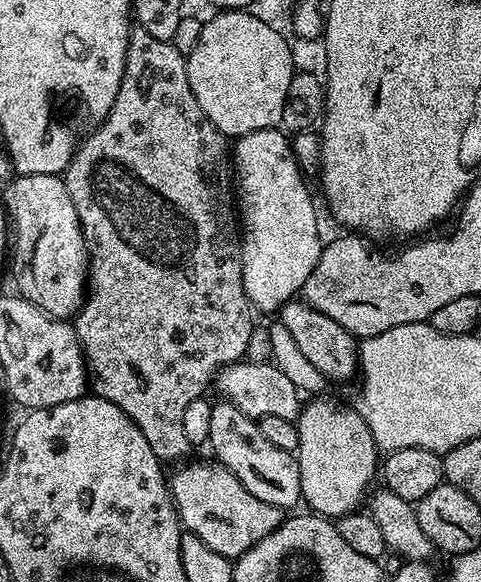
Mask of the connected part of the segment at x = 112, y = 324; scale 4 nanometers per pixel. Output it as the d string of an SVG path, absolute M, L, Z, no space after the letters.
M133 27L132 37L128 39L126 70L122 86L118 90L118 98L114 98L114 106L107 118L100 121L98 130L94 130L94 134L83 137L77 143L76 153L63 172L62 179L70 194L70 202L74 202L74 210L78 210L78 222L88 249L86 295L84 304L74 317L74 327L80 340L80 349L84 352L86 367L94 381L95 395L114 402L118 410L122 410L136 423L138 430L142 430L143 436L146 437L146 442L150 442L150 450L154 450L161 462L187 461L191 457L188 455L194 452L194 446L190 438L186 438L186 425L182 423L186 419L186 406L205 395L204 391L210 388L220 369L227 364L243 361L249 355L254 309L246 298L242 282L242 232L238 227L237 209L233 207L234 169L230 140L212 125L206 114L202 114L202 106L198 106L198 98L194 98L194 90L190 90L186 56L171 42L159 41L146 29Z

